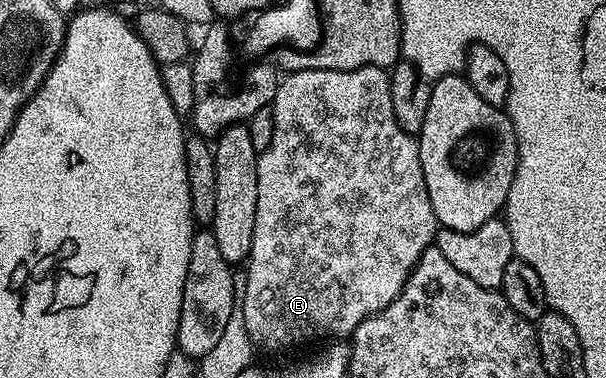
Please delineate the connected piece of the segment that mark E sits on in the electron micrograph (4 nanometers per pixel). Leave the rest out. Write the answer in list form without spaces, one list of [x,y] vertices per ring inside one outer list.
[[[363,66],[357,70],[293,70],[281,81],[271,108],[274,112],[274,140],[270,140],[270,148],[259,151],[256,159],[258,212],[254,212],[254,240],[246,259],[248,279],[242,300],[246,332],[253,347],[260,349],[261,346],[264,350],[288,350],[291,346],[308,346],[311,342],[351,339],[362,320],[373,318],[400,295],[422,252],[433,245],[438,223],[434,208],[430,208],[430,196],[422,176],[420,143],[401,128],[398,120],[394,120],[394,106],[390,104],[390,74],[378,66]]]

